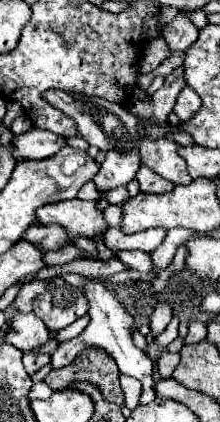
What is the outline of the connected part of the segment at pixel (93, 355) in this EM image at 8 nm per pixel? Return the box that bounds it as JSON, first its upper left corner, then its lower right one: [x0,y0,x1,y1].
[48,348,124,406]

